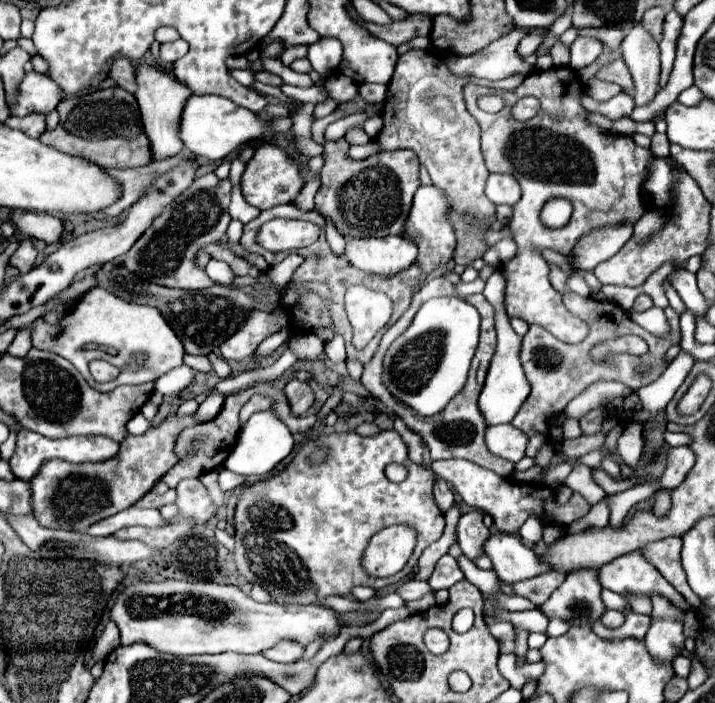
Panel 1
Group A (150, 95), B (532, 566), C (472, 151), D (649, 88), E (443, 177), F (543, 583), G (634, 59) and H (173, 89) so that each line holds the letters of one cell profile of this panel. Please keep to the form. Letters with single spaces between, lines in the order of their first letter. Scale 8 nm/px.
A H
B
C E
D G
F

